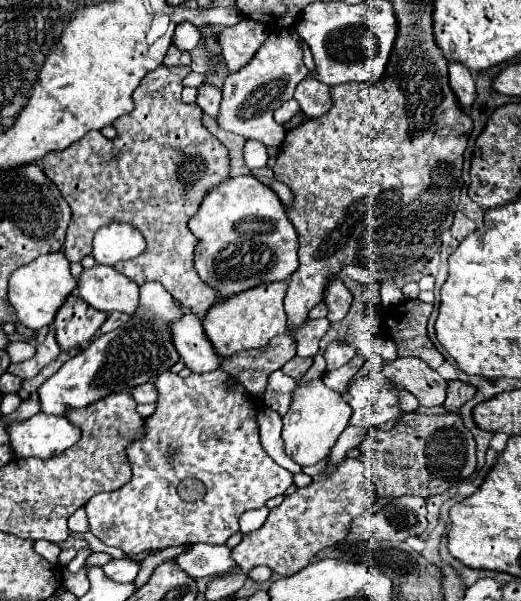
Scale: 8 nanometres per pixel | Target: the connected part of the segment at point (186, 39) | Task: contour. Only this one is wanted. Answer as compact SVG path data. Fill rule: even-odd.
M181 21L175 29L175 37L173 43L181 49L181 51L193 51L193 47L199 43L201 33L199 29L191 23L191 21Z

